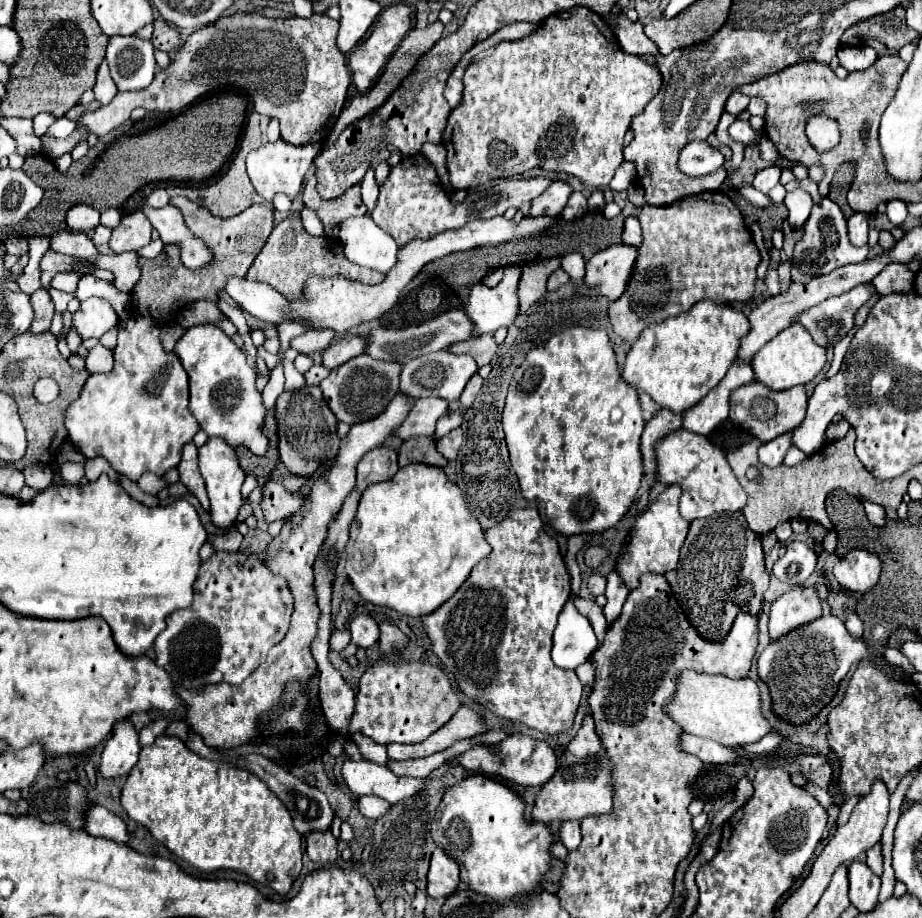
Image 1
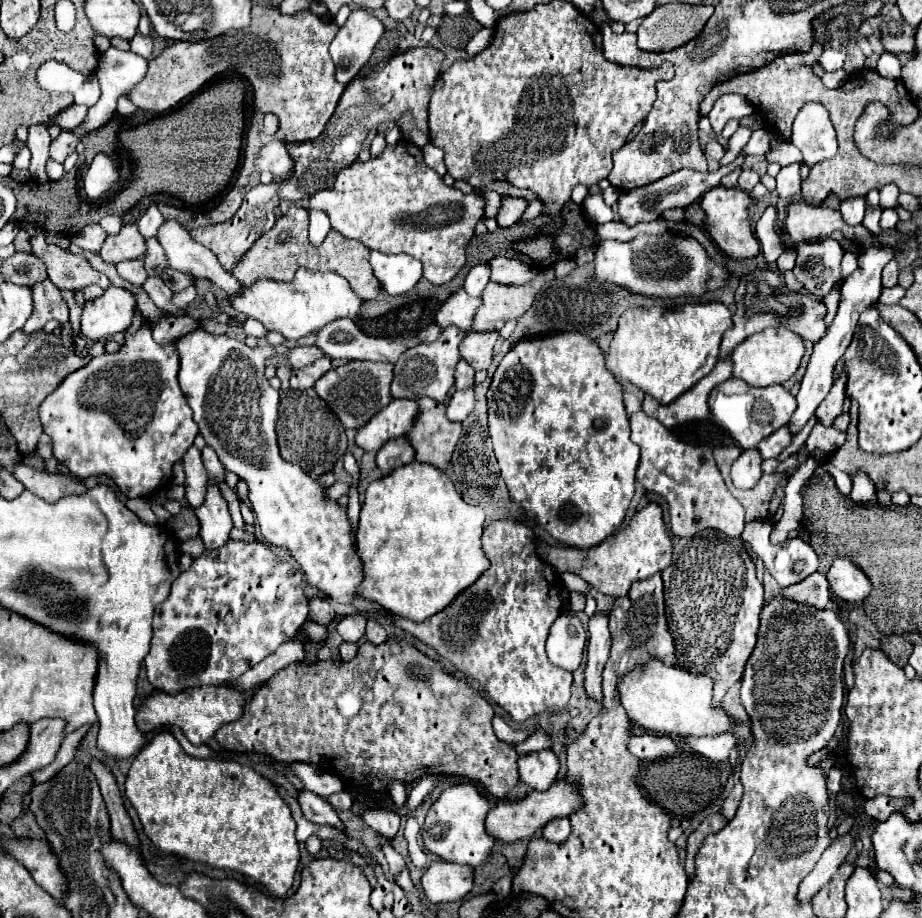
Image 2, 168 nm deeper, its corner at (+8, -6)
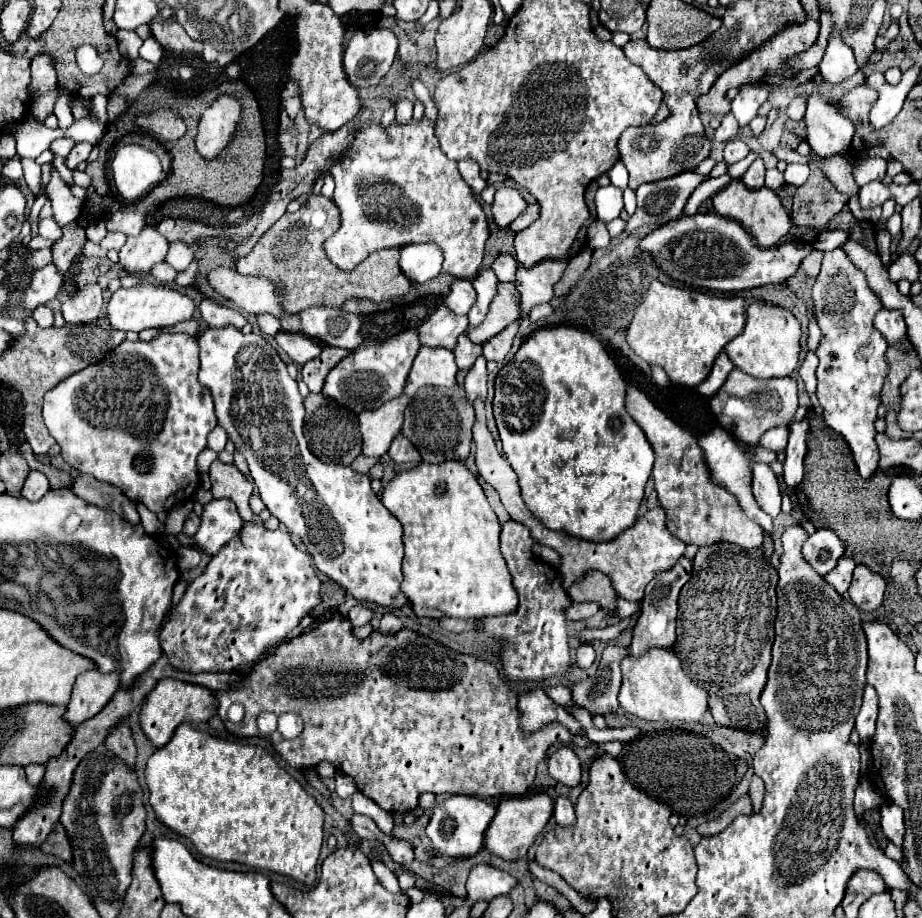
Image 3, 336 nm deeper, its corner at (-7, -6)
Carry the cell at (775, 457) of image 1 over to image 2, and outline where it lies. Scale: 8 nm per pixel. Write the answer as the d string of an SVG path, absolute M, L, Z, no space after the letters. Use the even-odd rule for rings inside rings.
M744 450L732 464L732 482L736 488L754 488L762 476L762 456L756 450Z

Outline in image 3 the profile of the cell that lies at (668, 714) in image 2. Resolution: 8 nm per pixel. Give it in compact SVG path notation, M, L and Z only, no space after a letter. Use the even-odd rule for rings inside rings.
M651 648L647 656L639 660L627 656L621 664L623 686L619 692L619 704L625 712L639 716L643 720L665 720L665 722L701 722L703 714L709 710L709 692L697 686L681 666L681 660L663 648Z

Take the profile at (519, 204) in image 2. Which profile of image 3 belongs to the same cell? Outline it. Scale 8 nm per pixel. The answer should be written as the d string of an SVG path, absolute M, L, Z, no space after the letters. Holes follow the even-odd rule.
M499 188L495 192L495 202L493 202L493 216L495 222L501 228L507 228L523 210L527 208L527 202L523 200L521 192L515 188Z

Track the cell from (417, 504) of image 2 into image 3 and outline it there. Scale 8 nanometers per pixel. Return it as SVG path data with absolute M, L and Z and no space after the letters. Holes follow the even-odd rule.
M447 460L441 464L419 464L411 470L399 472L383 490L381 494L381 502L383 506L401 522L403 526L403 546L405 546L405 558L403 558L403 582L401 582L401 592L409 598L409 602L415 606L415 614L417 616L427 616L427 618L475 618L475 616L503 616L503 614L511 614L517 608L517 592L513 588L513 576L499 552L499 532L501 532L501 524L495 516L495 512L491 510L483 488L479 486L477 478L457 460Z

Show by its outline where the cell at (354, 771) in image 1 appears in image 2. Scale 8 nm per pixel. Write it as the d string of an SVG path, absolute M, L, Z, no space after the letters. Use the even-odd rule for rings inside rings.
M552 750L530 752L518 760L520 780L524 780L534 790L546 790L558 776L558 758Z

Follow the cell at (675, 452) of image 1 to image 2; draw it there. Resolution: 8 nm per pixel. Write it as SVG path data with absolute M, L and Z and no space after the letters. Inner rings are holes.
M642 410L630 414L630 430L632 440L640 446L640 466L636 470L636 480L648 492L664 498L668 504L670 528L674 536L694 536L704 528L714 528L730 538L740 538L746 524L744 508L728 492L708 446L694 446L678 440L656 418L644 414Z

